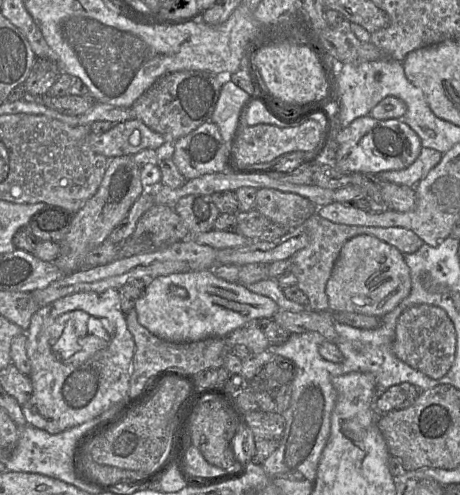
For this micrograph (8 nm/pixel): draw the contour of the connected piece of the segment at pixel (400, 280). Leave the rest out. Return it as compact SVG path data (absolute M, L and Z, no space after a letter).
M361 234L343 245L326 284L326 295L331 312L346 311L381 318L410 294L411 286L404 254L373 235Z

